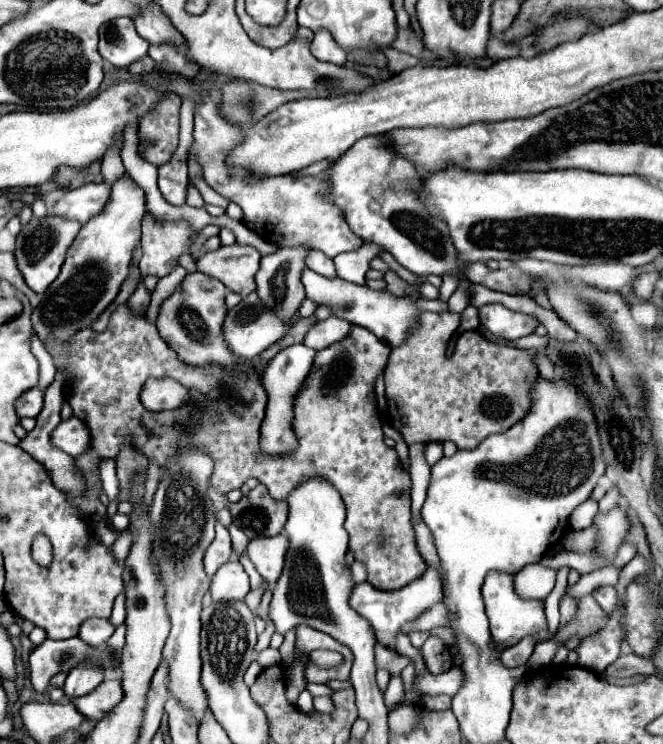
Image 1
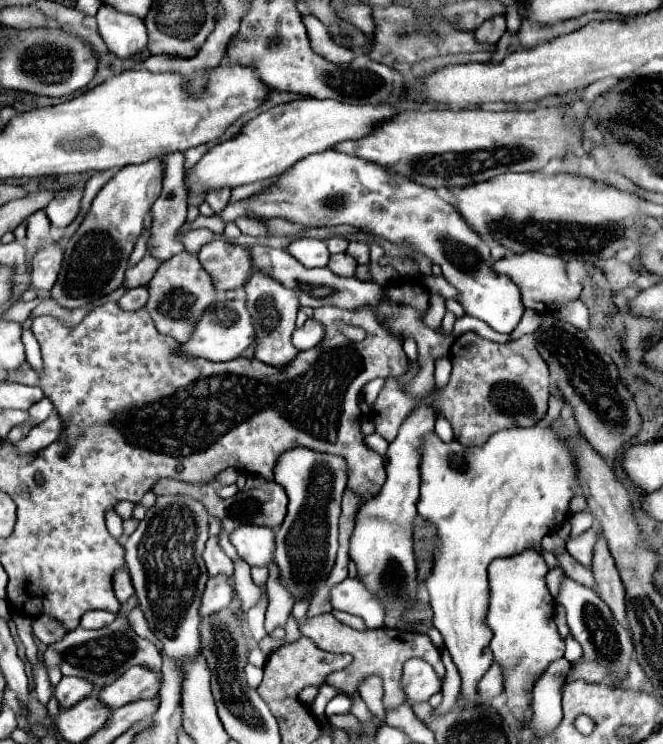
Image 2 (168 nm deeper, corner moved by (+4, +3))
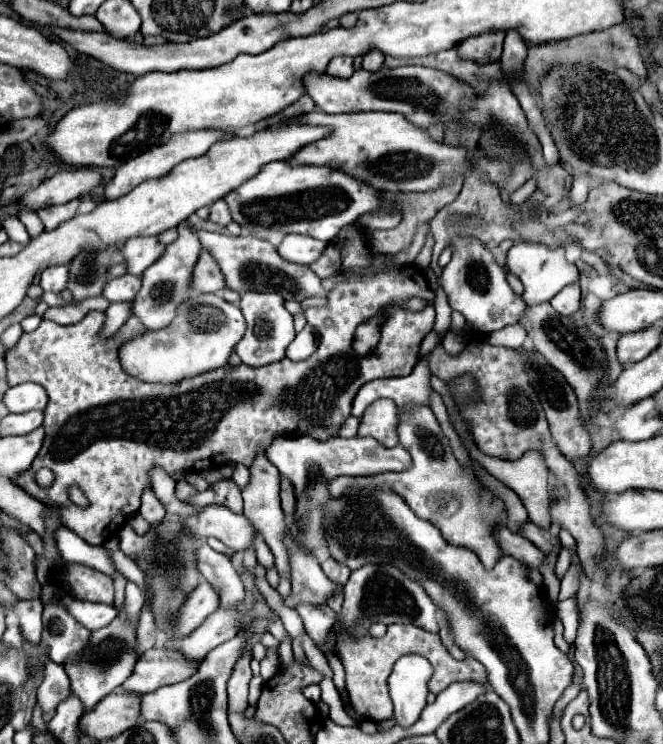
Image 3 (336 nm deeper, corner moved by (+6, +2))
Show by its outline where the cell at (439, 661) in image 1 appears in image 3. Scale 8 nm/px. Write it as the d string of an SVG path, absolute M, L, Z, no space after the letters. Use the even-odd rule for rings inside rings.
M398 623L390 625L386 635L380 639L374 639L370 635L352 637L340 625L334 625L332 633L336 637L334 653L346 669L346 689L348 689L350 703L364 719L370 719L370 721L382 721L382 719L392 717L392 699L388 695L388 675L392 673L396 659L400 659L402 655L416 653L416 655L426 657L432 663L434 675L432 675L428 687L429 691L435 695L454 681L486 681L486 669L482 667L482 673L480 673L480 663L476 659L472 659L472 657L466 657L464 661L452 659L448 655L448 651L444 649L444 645L440 643L438 633L428 633L416 625L398 625Z

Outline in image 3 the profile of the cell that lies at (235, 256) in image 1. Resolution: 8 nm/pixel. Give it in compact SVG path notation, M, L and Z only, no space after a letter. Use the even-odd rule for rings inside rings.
M202 251L200 259L194 267L192 287L200 293L216 293L226 287L226 281L222 277L222 271L218 269L218 263L210 257L210 253Z

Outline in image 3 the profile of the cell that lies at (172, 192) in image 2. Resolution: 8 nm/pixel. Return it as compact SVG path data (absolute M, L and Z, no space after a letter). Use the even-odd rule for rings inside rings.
M134 237L126 241L122 247L122 255L128 263L128 273L142 275L146 267L158 261L158 257L164 253L166 245L158 241L158 237Z

